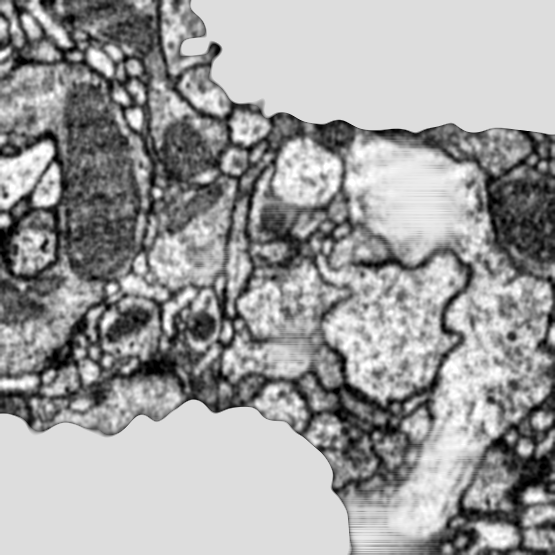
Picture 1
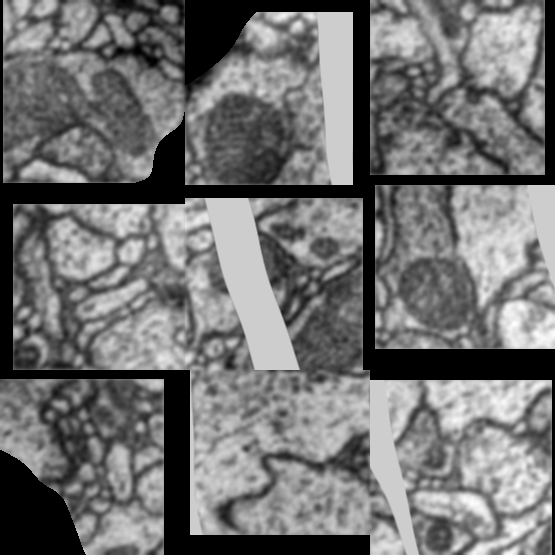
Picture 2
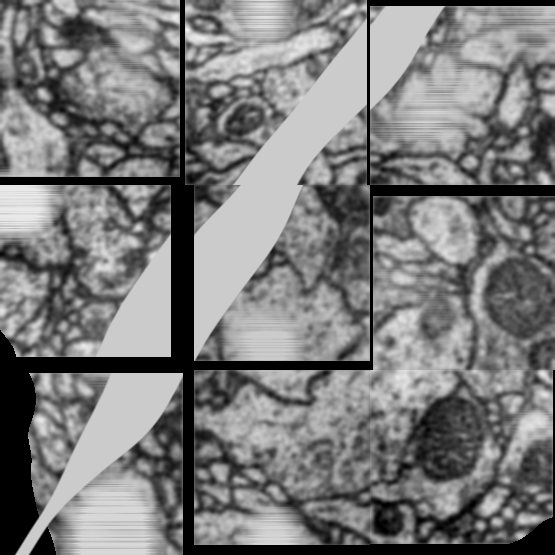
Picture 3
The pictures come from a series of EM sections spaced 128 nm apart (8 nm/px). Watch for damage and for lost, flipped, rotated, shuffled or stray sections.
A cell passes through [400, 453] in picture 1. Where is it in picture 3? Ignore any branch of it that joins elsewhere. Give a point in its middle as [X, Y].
[98, 320]

